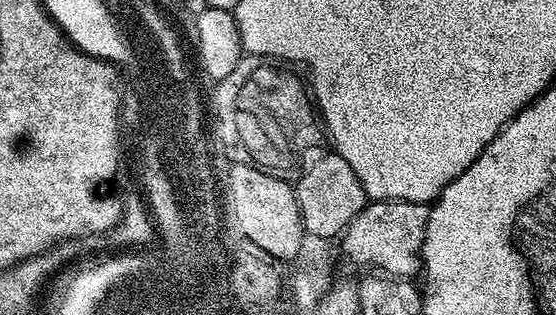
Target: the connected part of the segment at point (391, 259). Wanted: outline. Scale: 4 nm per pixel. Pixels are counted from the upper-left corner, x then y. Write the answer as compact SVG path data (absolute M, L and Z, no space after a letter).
M382 199L369 201L360 213L358 213L343 232L345 239L345 251L357 263L370 263L370 268L380 269L390 277L413 277L413 274L422 270L421 250L425 240L425 230L429 220L430 204L412 203L411 201L395 201L394 199Z

